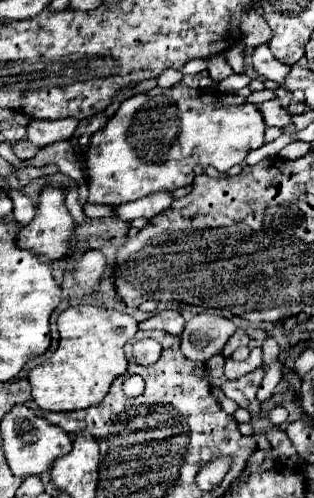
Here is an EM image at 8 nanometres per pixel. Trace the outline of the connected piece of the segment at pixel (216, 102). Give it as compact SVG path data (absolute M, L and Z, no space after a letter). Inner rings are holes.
M176 83L174 87L160 89L152 87L146 93L136 93L128 97L128 119L122 115L114 115L108 119L108 123L92 133L88 151L84 155L86 169L88 171L88 203L102 203L102 205L120 205L128 201L142 199L156 191L168 191L172 193L178 187L188 187L192 183L194 169L212 165L220 173L226 173L230 167L240 165L250 149L258 149L264 145L264 119L256 105L246 103L240 95L226 95L218 91L200 91L192 89L186 83ZM172 103L178 107L176 117L176 133L172 139Z

